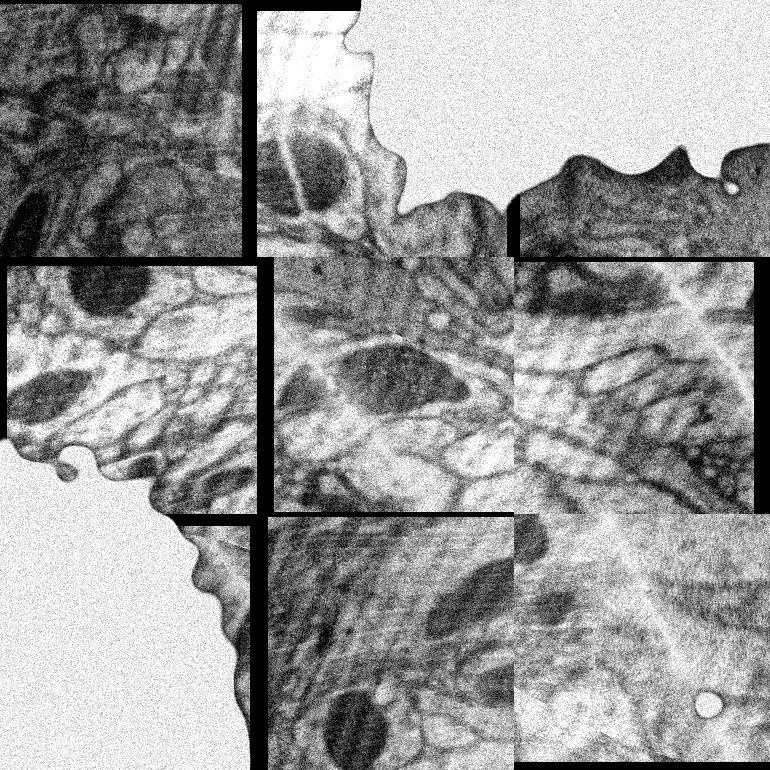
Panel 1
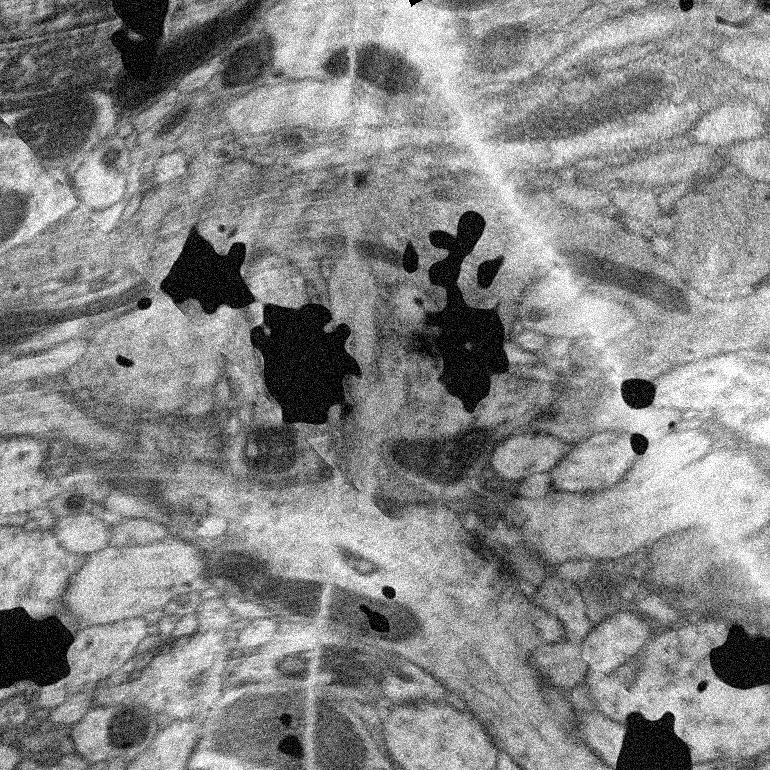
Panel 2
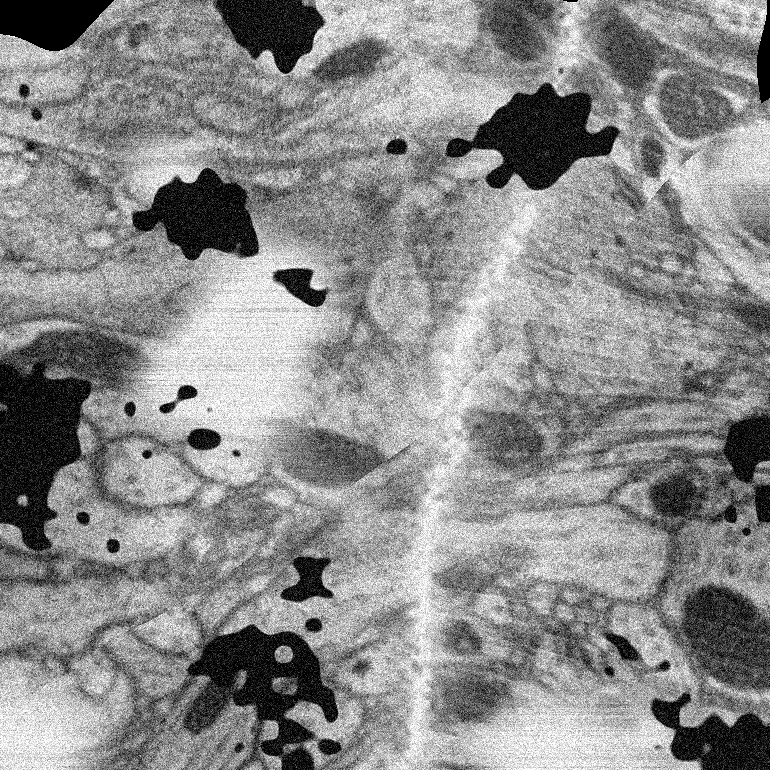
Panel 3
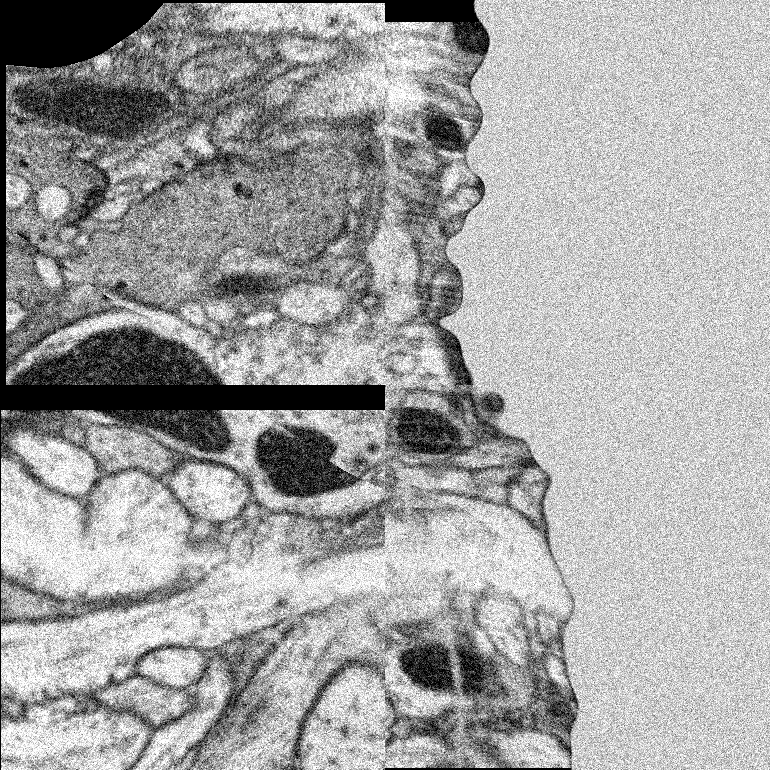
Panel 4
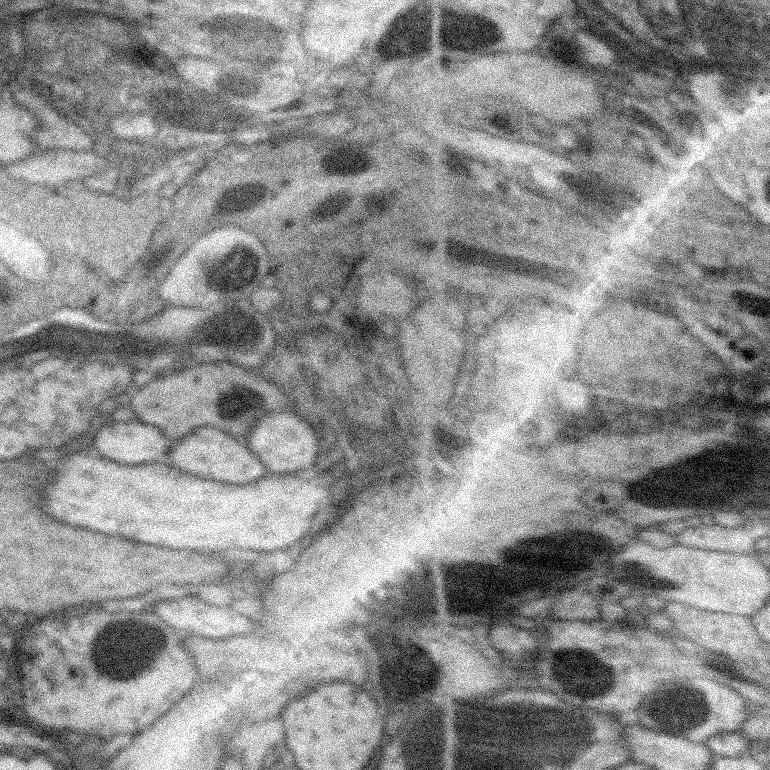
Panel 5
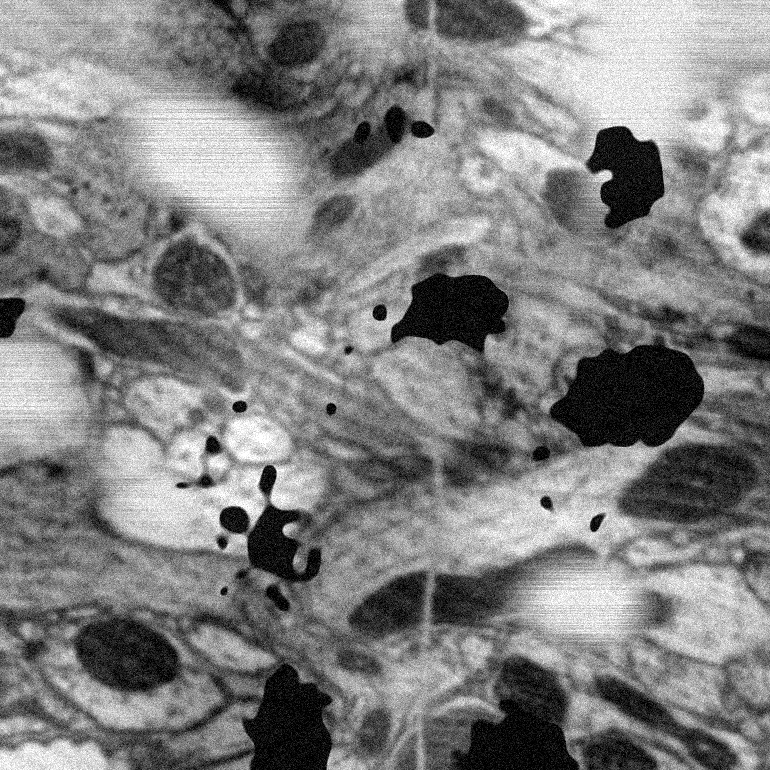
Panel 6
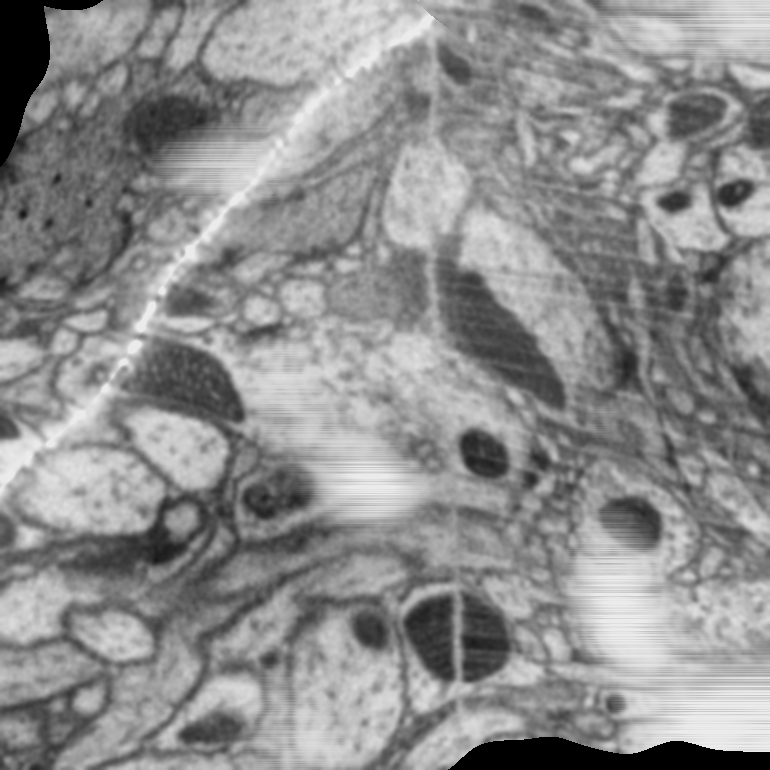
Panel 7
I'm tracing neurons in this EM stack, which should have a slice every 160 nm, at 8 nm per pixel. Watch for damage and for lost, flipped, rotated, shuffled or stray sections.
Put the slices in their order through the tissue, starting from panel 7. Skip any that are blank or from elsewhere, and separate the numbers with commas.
7, 1, 4, 3, 2, 5, 6

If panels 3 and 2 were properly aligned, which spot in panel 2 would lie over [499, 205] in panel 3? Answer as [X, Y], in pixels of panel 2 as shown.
[269, 199]

